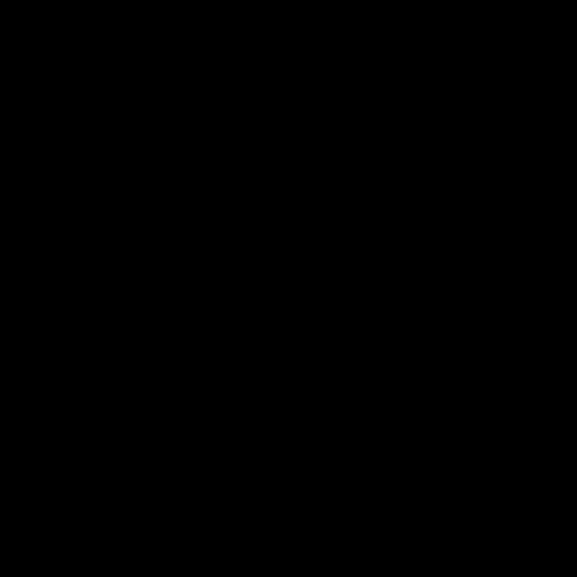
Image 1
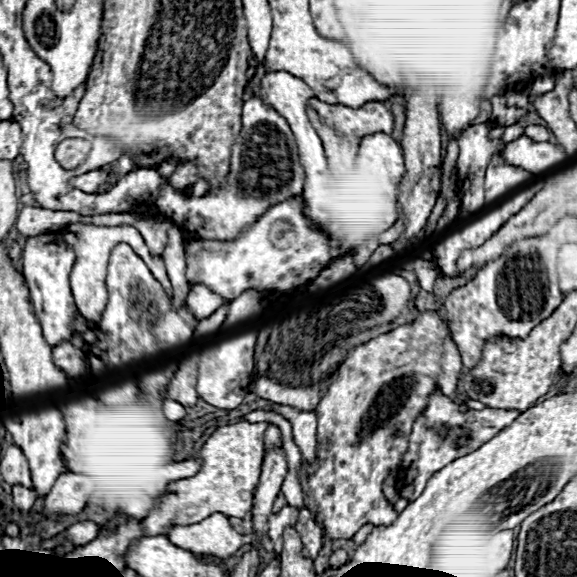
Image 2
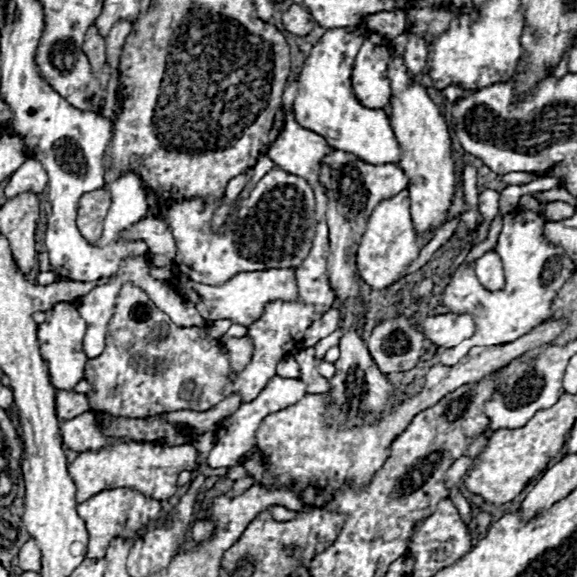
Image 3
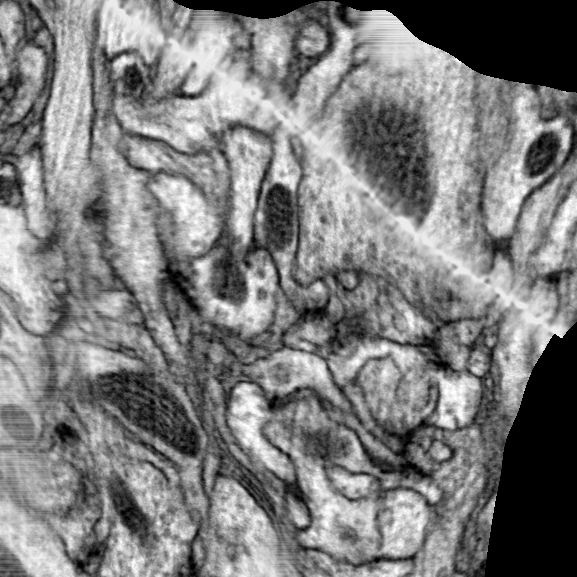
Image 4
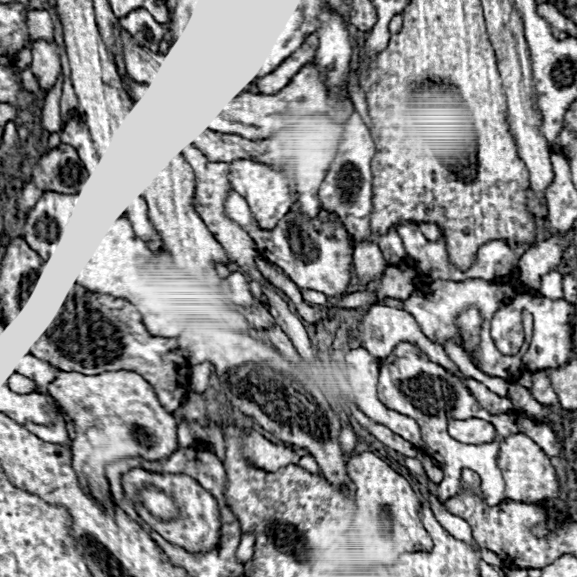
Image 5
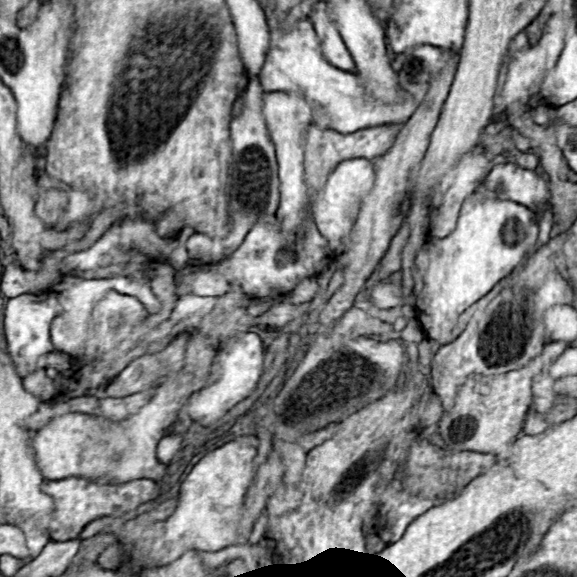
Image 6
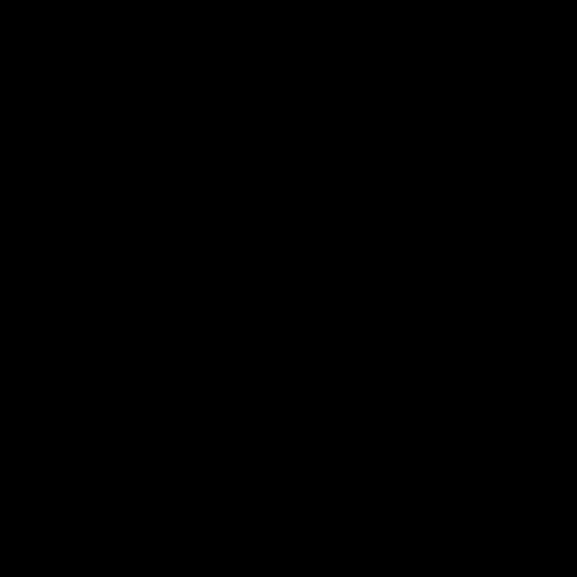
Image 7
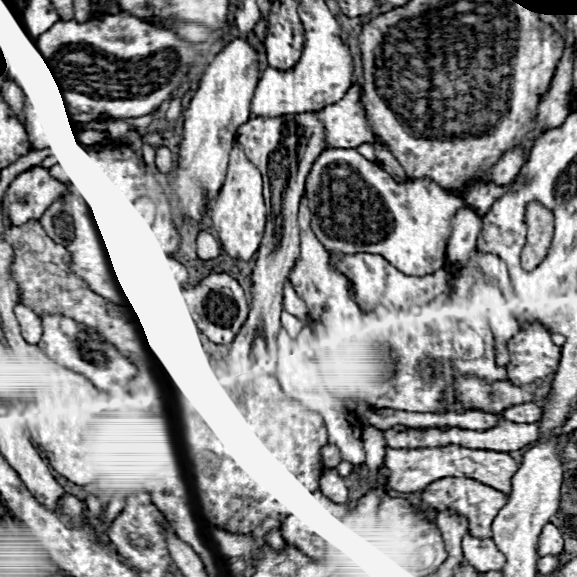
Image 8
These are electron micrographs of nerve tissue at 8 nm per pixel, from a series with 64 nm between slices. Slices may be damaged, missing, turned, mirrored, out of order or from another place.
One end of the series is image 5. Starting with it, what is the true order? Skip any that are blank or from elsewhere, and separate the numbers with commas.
5, 4, 6, 2, 3, 8

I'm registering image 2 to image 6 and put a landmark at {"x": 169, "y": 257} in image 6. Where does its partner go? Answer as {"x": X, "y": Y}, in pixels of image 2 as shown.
{"x": 180, "y": 218}

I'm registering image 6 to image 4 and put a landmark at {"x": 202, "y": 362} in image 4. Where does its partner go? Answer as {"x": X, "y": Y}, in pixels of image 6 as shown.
{"x": 295, "y": 325}

